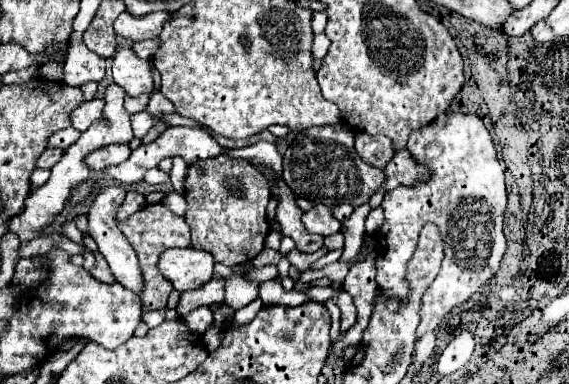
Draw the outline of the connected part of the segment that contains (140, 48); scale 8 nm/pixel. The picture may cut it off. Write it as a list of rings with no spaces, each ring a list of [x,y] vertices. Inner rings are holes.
[[[155,37],[155,39],[149,39],[149,41],[133,43],[131,49],[137,53],[137,57],[141,57],[141,59],[151,59],[151,57],[157,53],[159,45],[161,45],[161,41],[159,41],[159,37]]]

